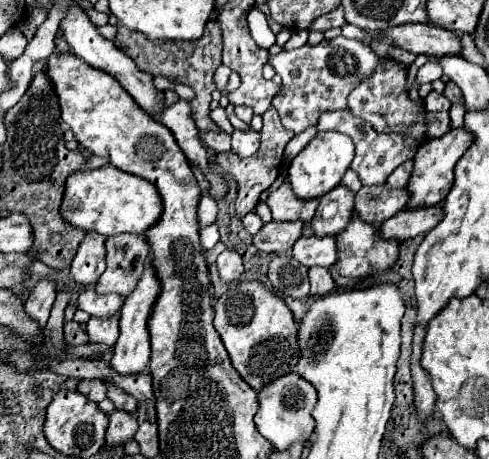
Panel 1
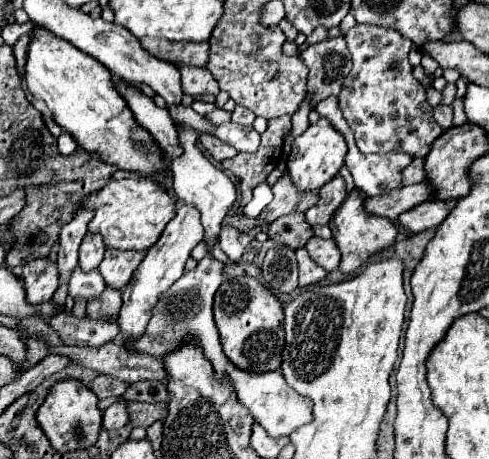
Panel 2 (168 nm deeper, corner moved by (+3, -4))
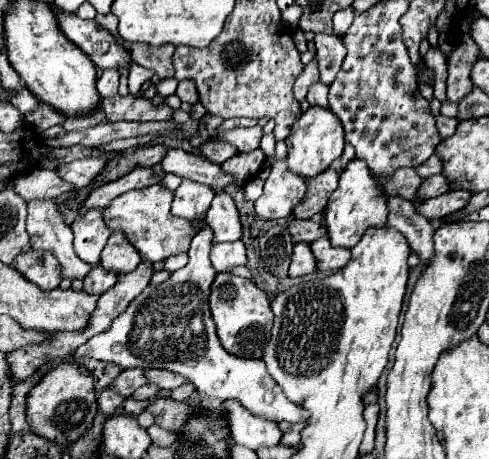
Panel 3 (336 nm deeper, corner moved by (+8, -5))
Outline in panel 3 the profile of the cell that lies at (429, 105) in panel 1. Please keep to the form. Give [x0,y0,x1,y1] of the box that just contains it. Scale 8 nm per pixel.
[436,115,458,139]

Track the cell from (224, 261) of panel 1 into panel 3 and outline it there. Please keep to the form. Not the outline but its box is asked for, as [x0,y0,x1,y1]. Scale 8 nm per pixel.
[206,193,242,241]

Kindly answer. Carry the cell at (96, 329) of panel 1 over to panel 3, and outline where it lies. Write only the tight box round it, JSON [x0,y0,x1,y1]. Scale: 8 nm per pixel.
[84,265,118,295]

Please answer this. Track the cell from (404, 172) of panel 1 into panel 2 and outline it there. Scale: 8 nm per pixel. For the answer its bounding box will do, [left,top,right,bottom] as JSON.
[401,158,425,186]

